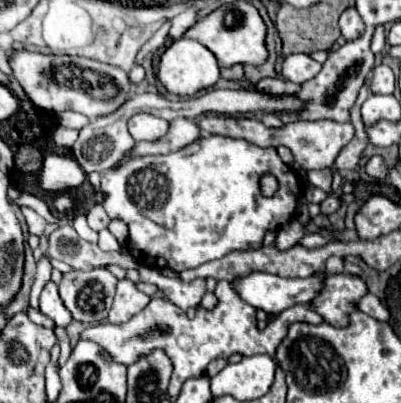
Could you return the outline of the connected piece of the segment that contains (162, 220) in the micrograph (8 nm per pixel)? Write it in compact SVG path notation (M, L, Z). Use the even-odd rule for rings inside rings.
M207 135L207 137L199 137L197 141L193 141L193 145L187 145L179 151L173 151L169 155L155 155L155 157L139 157L139 159L133 159L129 161L127 165L115 169L113 173L105 171L103 177L101 177L101 193L105 195L103 199L103 209L107 211L109 219L123 219L127 225L129 225L129 253L137 259L139 265L149 265L149 267L155 267L155 269L163 269L163 267L169 267L173 271L185 271L185 269L195 269L207 261L213 261L213 259L221 259L225 257L227 253L231 251L247 251L247 249L259 249L263 245L263 237L269 229L281 229L287 221L293 219L295 215L295 207L297 207L297 199L299 199L299 179L297 175L293 173L293 169L289 165L285 165L277 151L273 147L257 147L245 139L231 139L231 137L221 137L221 135ZM261 173L273 173L277 179L279 179L279 191L273 195L273 197L263 197L259 193L259 177Z

